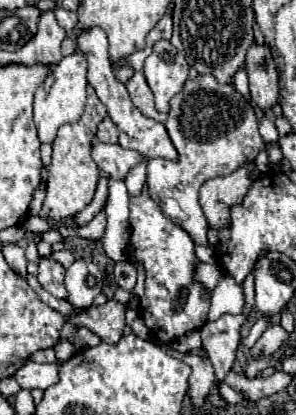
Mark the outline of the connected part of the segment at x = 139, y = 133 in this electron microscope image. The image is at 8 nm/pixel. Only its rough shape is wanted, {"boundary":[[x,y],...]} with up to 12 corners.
{"boundary":[[82,30],[88,82],[118,128],[118,144],[176,162],[164,124],[142,116],[114,80],[108,38]]}

